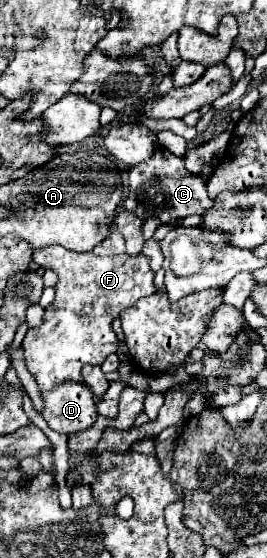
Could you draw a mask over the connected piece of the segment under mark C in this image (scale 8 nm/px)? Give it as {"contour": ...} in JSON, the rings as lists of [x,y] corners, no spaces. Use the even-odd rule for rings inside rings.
{"contour":[[[158,147],[146,165],[148,167],[144,171],[140,167],[132,167],[128,171],[130,187],[126,197],[118,203],[118,207],[124,207],[126,211],[134,213],[142,221],[158,217],[162,223],[170,223],[172,219],[182,219],[188,215],[202,215],[202,211],[210,209],[212,199],[206,193],[206,181],[200,175],[190,173],[182,157],[176,157],[164,147]],[[154,189],[160,189],[160,191],[154,191]]]}

